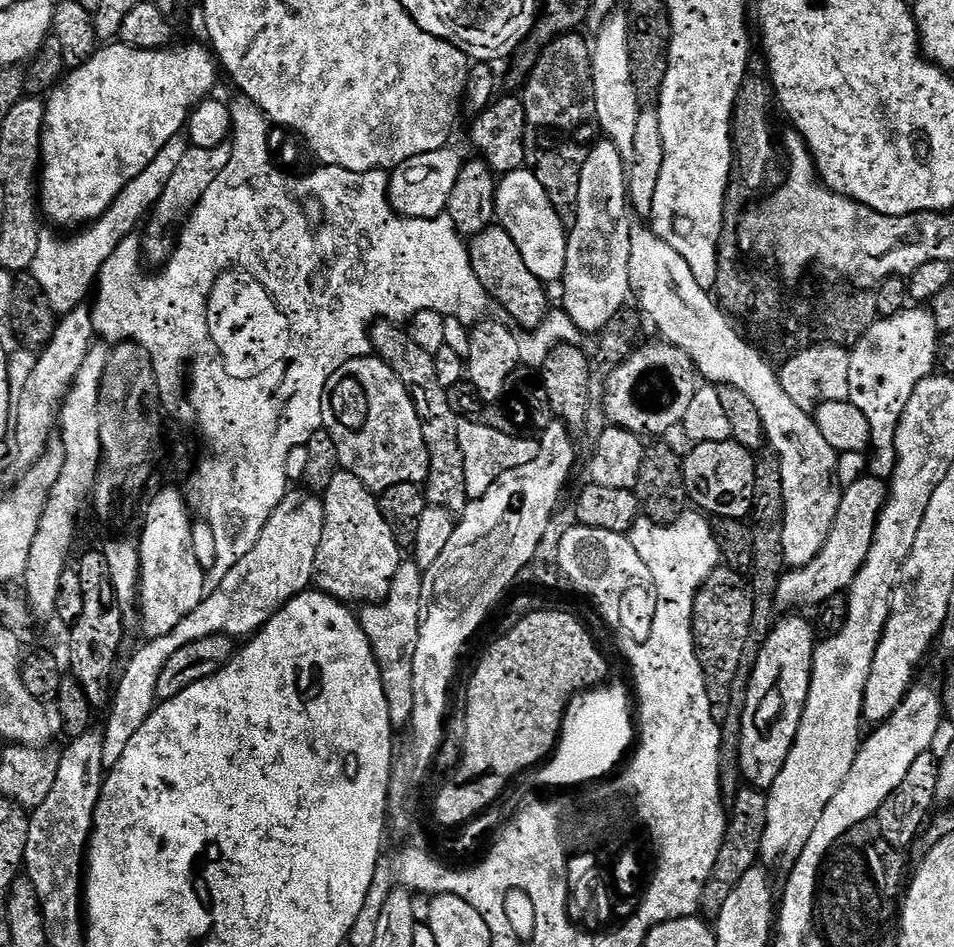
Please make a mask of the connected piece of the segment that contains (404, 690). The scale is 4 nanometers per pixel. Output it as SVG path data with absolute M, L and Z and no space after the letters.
M414 562L401 563L398 574L394 574L394 586L390 586L390 594L379 604L366 604L359 609L360 624L366 630L366 638L370 638L372 649L376 655L378 666L382 670L382 686L386 690L386 700L390 706L390 722L393 729L407 729L414 714L414 650L418 650L418 634L420 622L424 617L423 582L425 569Z

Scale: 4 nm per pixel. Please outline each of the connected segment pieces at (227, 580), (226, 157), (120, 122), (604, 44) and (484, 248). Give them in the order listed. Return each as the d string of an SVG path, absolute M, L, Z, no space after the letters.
M289 490L278 502L278 510L270 514L266 526L262 526L262 534L258 534L258 542L250 554L239 557L236 565L220 580L216 589L209 591L204 601L170 634L162 638L148 640L133 654L128 666L123 667L114 686L114 695L110 709L107 711L108 725L103 725L104 734L104 767L112 769L122 758L130 738L142 730L142 722L150 718L158 701L156 687L158 674L162 674L162 666L189 642L198 642L198 638L211 636L231 636L233 638L251 637L260 631L286 602L290 602L298 594L309 591L316 574L318 546L322 546L322 526L326 522L323 499L317 493L307 490Z
M231 143L219 144L217 148L189 146L186 154L182 154L182 163L174 169L174 174L170 174L170 182L166 182L166 190L162 190L155 208L150 213L150 219L147 221L148 233L142 236L142 252L145 257L148 255L150 263L156 264L155 266L167 264L174 247L174 229L183 225L184 221L192 215L202 194L206 194L206 190L210 190L210 185L214 183L214 178L218 178L218 174L226 170L231 157Z
M112 42L107 46L97 47L96 53L85 64L71 69L65 75L64 79L52 89L46 100L48 113L44 119L44 141L40 147L42 171L38 177L38 204L42 209L43 215L47 219L49 216L57 224L53 224L57 229L76 230L81 226L91 224L99 216L107 216L108 208L118 198L118 194L122 194L122 190L126 186L130 186L130 182L134 182L134 178L138 178L138 174L142 174L142 170L146 170L146 166L150 166L150 162L154 162L154 158L158 158L158 150L162 150L162 146L166 146L166 142L170 142L170 138L181 135L185 131L188 118L191 116L193 108L200 101L209 99L215 93L212 91L216 88L216 68L218 72L218 61L211 47L205 46L200 42L191 43L184 44L181 48L169 46L161 51L155 52L154 50L138 50L137 48L131 48L119 42Z
M617 10L603 21L604 29L600 32L596 44L592 48L592 81L596 91L596 109L598 110L598 122L600 132L625 158L631 157L634 150L634 130L638 127L638 118L642 111L642 101L640 95L636 93L636 84L632 80L632 59L630 58L630 46L628 38L630 35L630 25L627 15L623 11Z
M493 226L482 230L482 234L471 237L468 257L478 282L482 282L482 286L495 303L497 300L504 307L504 312L512 318L513 325L521 324L521 329L524 330L542 326L550 311L549 289L541 280L534 278L534 274L530 274L518 246L514 246L514 238L510 238L504 228Z

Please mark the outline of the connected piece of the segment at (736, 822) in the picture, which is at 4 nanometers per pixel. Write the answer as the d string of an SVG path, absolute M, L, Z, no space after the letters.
M744 786L736 796L736 801L731 801L728 829L722 842L722 850L718 850L718 862L714 862L712 876L706 882L706 890L702 890L700 899L700 912L705 917L714 918L722 910L726 898L730 898L730 890L746 874L746 870L757 867L761 859L760 847L762 834L766 834L766 806L768 797L761 789Z

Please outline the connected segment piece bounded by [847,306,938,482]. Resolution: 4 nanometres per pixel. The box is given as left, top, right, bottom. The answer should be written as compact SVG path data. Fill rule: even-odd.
M908 306L903 312L876 321L870 330L851 348L850 394L847 403L858 406L870 422L872 442L868 456L867 475L885 482L891 481L896 465L896 431L906 402L918 386L918 382L933 375L937 367L936 345L938 333L936 317L920 306Z

